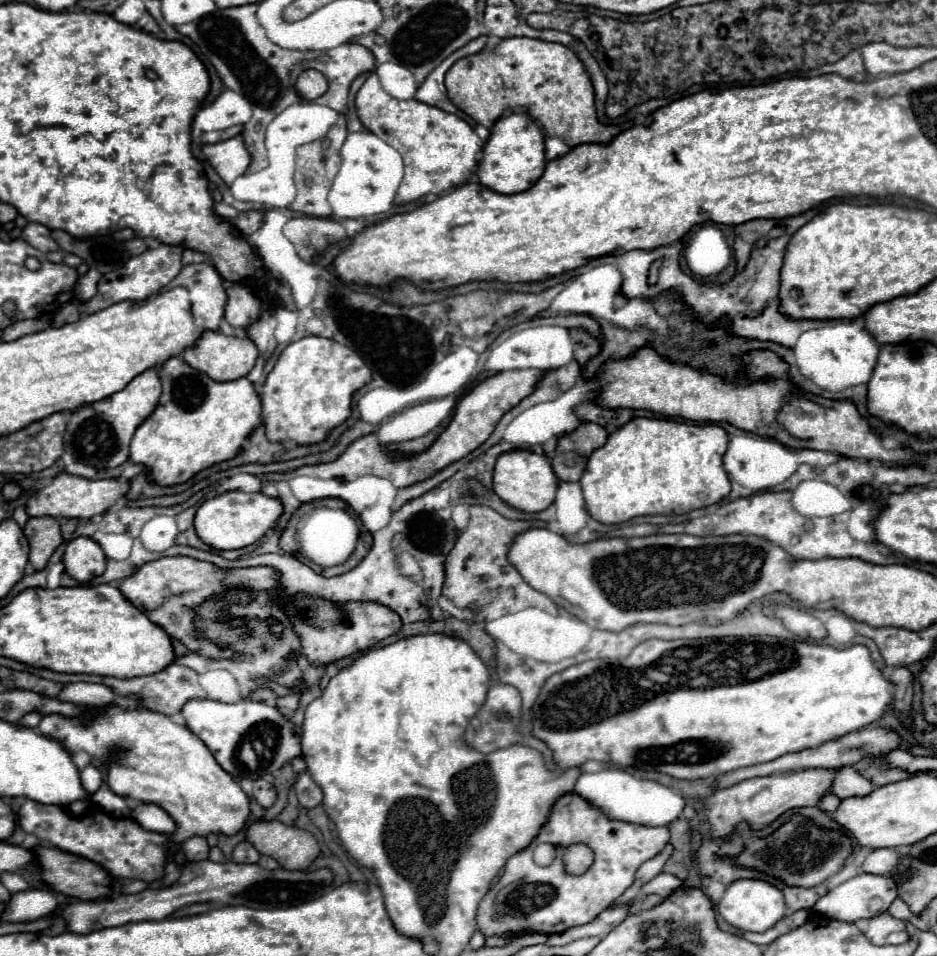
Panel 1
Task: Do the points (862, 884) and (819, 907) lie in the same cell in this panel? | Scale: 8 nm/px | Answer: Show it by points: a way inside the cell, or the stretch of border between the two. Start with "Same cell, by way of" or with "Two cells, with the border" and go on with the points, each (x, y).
Same cell, by way of (840, 898)

